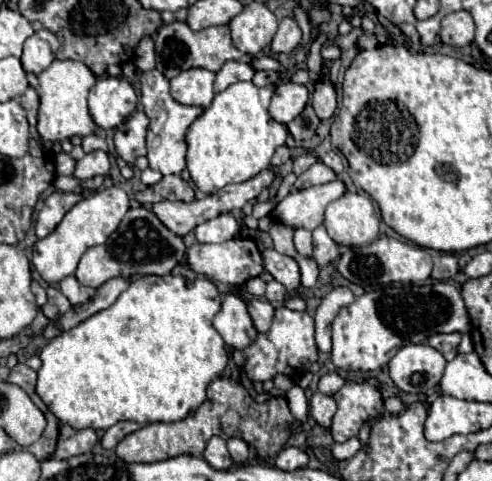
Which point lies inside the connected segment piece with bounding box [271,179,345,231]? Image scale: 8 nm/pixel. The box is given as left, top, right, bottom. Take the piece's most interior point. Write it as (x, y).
(305, 208)

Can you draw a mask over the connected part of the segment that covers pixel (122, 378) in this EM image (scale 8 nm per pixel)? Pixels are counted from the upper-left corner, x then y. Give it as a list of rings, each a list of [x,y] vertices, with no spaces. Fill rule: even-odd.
[[[175,275],[175,277],[141,277],[131,281],[131,285],[117,297],[117,301],[95,313],[93,317],[85,319],[83,323],[79,323],[77,327],[61,333],[59,337],[51,339],[43,351],[41,351],[41,369],[39,369],[39,379],[37,379],[37,395],[43,399],[43,403],[53,411],[53,415],[61,421],[61,423],[69,423],[73,429],[107,429],[111,425],[115,425],[117,421],[137,421],[137,423],[155,423],[155,421],[163,421],[163,423],[171,423],[171,421],[179,421],[183,417],[187,417],[189,413],[193,413],[203,401],[205,401],[205,391],[207,385],[219,377],[223,373],[223,369],[227,367],[227,351],[225,351],[225,343],[221,339],[221,335],[213,329],[213,317],[221,311],[221,295],[219,289],[213,285],[213,281],[209,281],[207,277],[199,277],[193,279],[189,283],[185,283],[185,277]]]

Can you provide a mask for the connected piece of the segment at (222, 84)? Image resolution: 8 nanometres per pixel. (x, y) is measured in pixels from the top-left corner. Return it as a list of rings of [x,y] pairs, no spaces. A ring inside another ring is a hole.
[[[227,61],[221,71],[217,73],[217,79],[215,79],[215,93],[227,89],[231,83],[237,83],[237,81],[251,81],[255,75],[253,67],[245,61]]]

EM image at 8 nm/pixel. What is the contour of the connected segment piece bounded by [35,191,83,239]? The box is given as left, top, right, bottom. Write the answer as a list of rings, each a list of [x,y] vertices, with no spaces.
[[[55,191],[45,199],[43,209],[37,213],[37,221],[35,221],[35,231],[37,237],[43,239],[47,237],[65,217],[65,213],[79,203],[83,197],[79,193],[63,193],[63,191]]]

